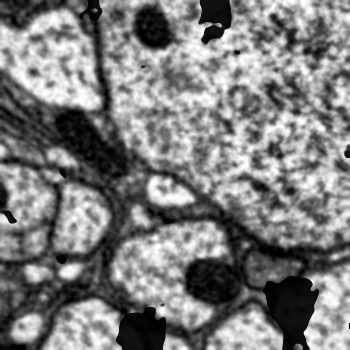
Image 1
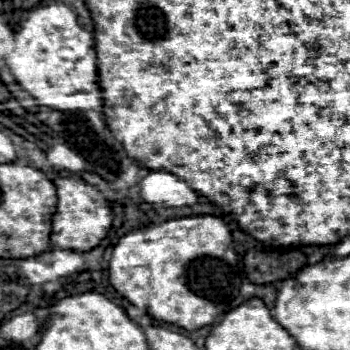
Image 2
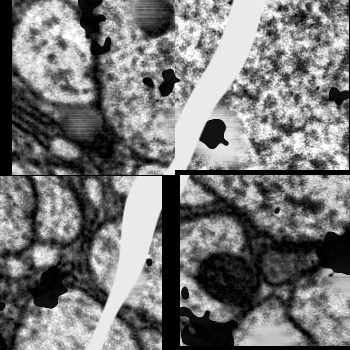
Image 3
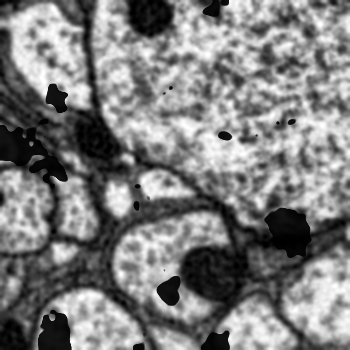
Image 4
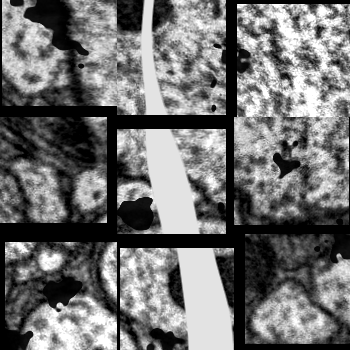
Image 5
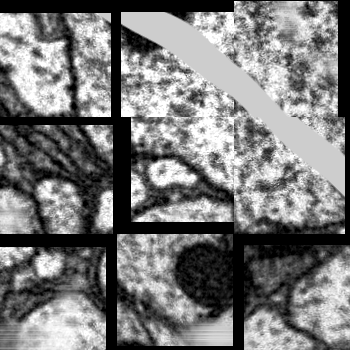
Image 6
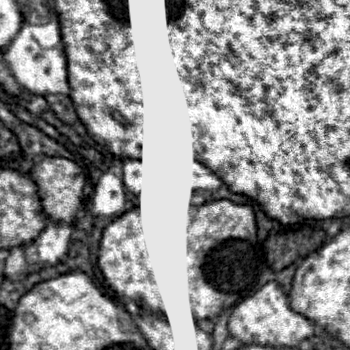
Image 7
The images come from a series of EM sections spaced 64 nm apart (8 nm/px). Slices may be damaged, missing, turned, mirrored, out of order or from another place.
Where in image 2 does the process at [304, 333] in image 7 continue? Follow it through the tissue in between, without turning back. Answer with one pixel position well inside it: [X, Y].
[247, 337]

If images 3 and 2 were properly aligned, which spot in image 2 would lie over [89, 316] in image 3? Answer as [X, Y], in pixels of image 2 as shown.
[108, 319]

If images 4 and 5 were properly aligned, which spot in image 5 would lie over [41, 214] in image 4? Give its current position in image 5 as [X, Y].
[10, 207]

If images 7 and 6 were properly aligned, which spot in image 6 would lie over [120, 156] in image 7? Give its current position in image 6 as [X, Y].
[143, 152]

